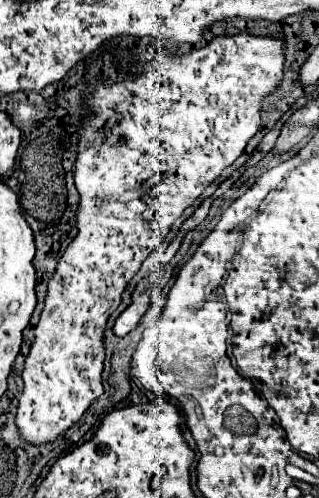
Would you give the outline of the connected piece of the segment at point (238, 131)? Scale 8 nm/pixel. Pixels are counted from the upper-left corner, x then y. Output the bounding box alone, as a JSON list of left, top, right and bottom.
[17,34,283,444]

